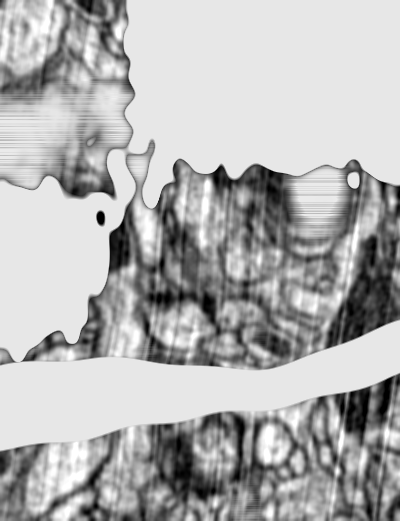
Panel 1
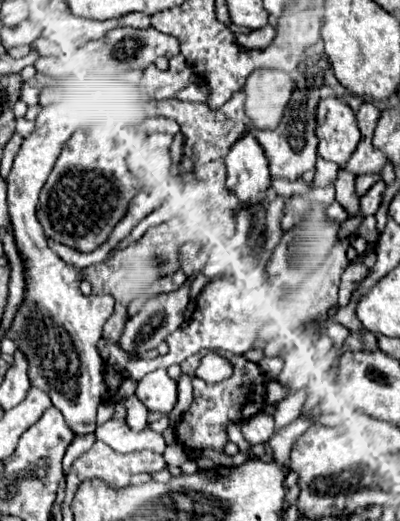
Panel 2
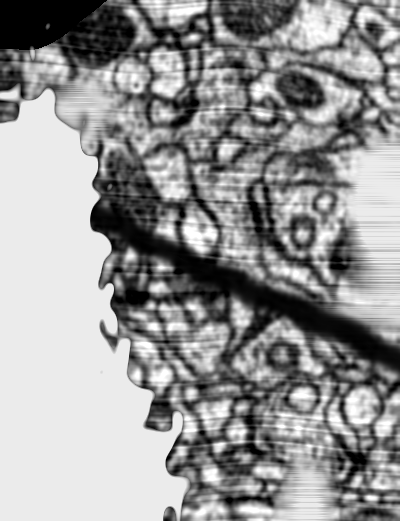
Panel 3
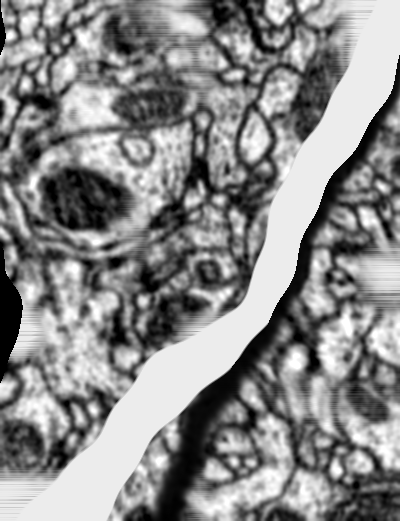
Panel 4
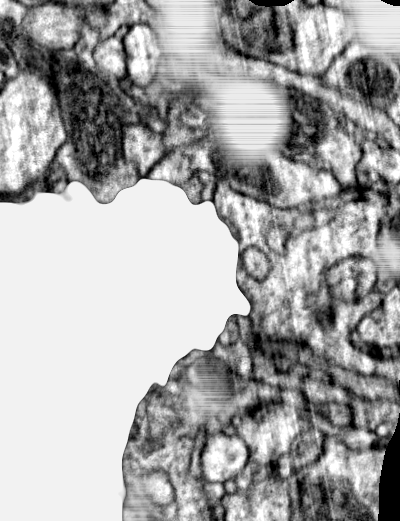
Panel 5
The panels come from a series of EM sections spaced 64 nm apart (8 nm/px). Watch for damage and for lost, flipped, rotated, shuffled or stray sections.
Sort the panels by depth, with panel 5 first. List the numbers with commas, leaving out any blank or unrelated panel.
5, 4, 3, 2, 1

